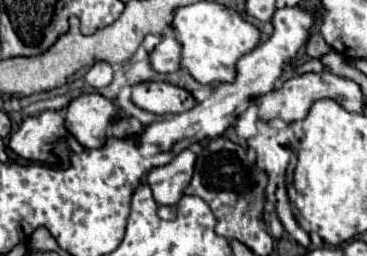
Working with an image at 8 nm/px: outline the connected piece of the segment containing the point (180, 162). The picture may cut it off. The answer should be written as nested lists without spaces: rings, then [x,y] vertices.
[[[190,149],[178,153],[168,165],[156,167],[148,173],[148,185],[158,205],[176,205],[194,173],[196,155]]]

